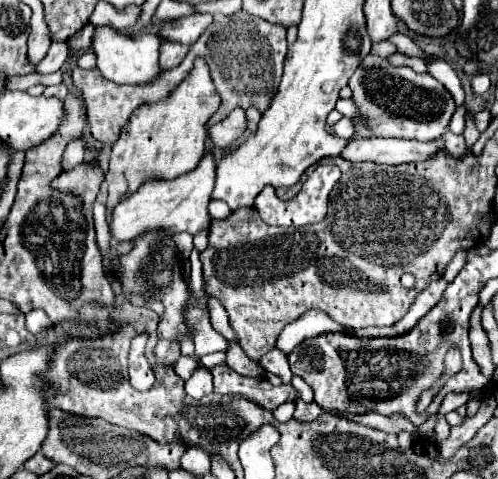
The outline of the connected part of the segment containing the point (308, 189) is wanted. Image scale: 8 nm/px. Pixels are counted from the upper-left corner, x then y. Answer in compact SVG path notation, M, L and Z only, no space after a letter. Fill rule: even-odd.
M318 165L312 176L304 182L300 194L288 202L278 200L276 191L272 186L266 186L254 200L254 208L258 210L260 218L268 225L273 226L306 226L324 220L326 208L329 204L330 192L340 180L341 171L336 165Z

